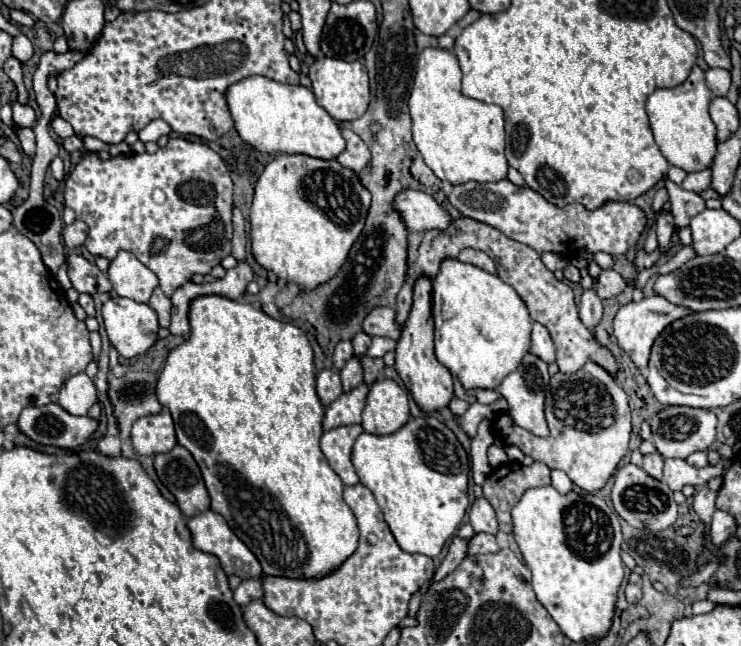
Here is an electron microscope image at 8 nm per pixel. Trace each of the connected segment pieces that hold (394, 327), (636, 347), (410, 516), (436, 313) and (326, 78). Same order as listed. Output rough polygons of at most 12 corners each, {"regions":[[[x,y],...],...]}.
{"regions":[[[374,308],[364,318],[368,336],[398,340],[402,328],[394,308]],[[654,294],[622,306],[614,334],[646,370],[650,348],[674,320],[692,314]],[[436,416],[360,434],[352,464],[404,552],[438,556],[468,454]],[[442,260],[436,358],[464,388],[496,390],[528,352],[512,286]],[[318,58],[308,72],[316,102],[338,122],[370,102],[360,62]]]}

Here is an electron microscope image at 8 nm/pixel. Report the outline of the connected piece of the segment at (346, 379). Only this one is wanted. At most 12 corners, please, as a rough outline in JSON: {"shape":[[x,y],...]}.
{"shape":[[358,356],[340,370],[344,392],[362,382],[364,370]]}

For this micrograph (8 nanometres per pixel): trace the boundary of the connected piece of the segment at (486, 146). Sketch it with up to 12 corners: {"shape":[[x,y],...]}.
{"shape":[[424,48],[414,144],[450,184],[506,178],[500,106],[468,98],[452,50]]}

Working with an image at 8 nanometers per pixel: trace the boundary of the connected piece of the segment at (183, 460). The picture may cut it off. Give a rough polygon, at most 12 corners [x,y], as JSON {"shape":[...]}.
{"shape":[[184,446],[154,468],[184,516],[210,508],[202,472]]}

